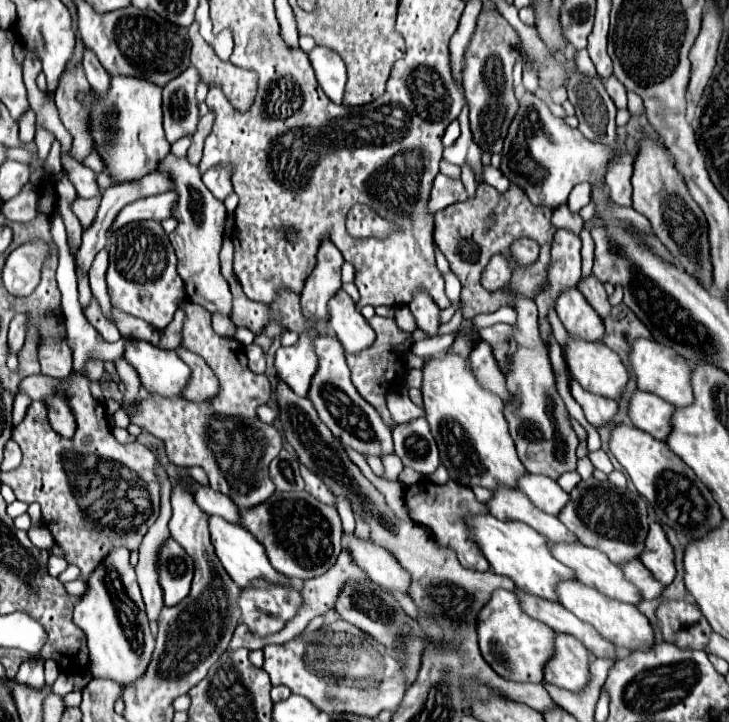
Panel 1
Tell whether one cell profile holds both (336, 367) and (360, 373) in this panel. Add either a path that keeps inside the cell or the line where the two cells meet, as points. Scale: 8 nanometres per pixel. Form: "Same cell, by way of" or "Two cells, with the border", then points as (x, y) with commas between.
Two cells, with the border (346, 353), (345, 358), (354, 387), (372, 407), (376, 408), (382, 419), (385, 419), (387, 426), (393, 428)

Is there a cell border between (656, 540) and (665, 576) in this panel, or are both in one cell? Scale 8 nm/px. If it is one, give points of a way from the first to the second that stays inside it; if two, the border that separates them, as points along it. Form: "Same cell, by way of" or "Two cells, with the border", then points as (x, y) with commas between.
Same cell, by way of (664, 563)

